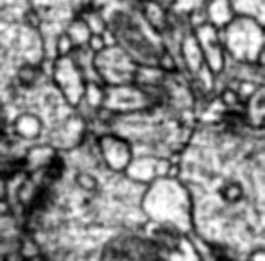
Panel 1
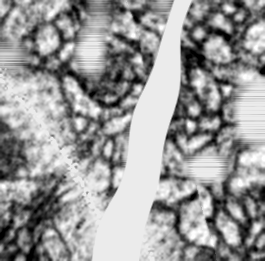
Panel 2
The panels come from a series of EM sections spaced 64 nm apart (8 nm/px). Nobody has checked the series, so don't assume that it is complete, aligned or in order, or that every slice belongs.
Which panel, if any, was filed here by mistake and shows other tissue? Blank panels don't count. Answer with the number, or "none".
none

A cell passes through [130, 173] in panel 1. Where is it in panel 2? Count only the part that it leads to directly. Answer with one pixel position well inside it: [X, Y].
[165, 191]

